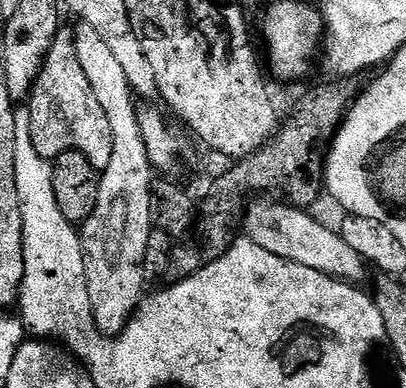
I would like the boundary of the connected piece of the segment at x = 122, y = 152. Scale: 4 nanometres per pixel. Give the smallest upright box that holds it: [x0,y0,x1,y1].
[73,24,155,339]

